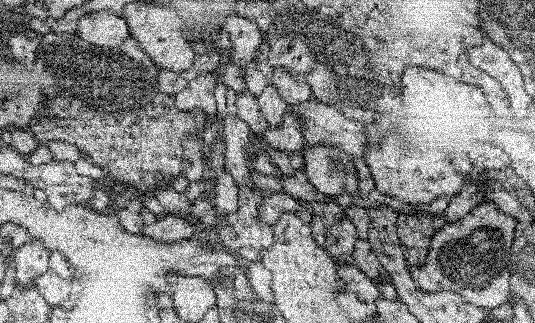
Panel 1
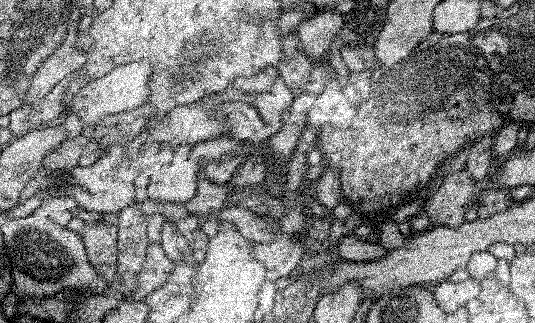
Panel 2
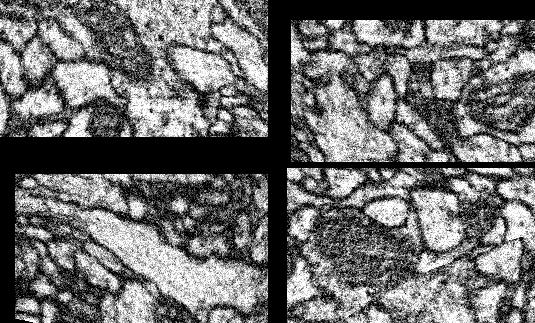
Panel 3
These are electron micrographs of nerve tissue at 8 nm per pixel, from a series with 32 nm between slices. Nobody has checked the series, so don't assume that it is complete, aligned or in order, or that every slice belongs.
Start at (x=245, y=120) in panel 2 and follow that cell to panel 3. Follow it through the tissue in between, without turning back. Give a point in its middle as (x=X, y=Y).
(x=47, y=103)

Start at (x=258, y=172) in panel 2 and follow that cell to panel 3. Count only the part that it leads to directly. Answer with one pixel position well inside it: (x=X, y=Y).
(x=310, y=26)

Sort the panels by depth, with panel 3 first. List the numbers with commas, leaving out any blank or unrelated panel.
3, 1, 2

